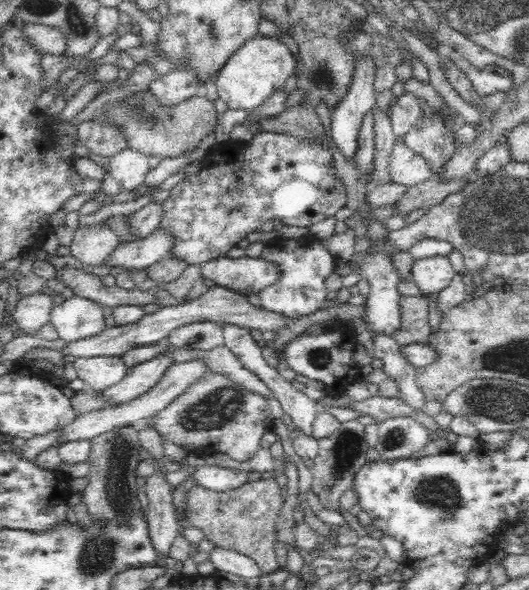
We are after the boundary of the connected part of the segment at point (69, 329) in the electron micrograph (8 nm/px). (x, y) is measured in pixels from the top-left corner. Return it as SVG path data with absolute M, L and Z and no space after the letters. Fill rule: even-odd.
M74 294L62 304L55 304L49 322L66 342L98 335L108 327L102 304Z

